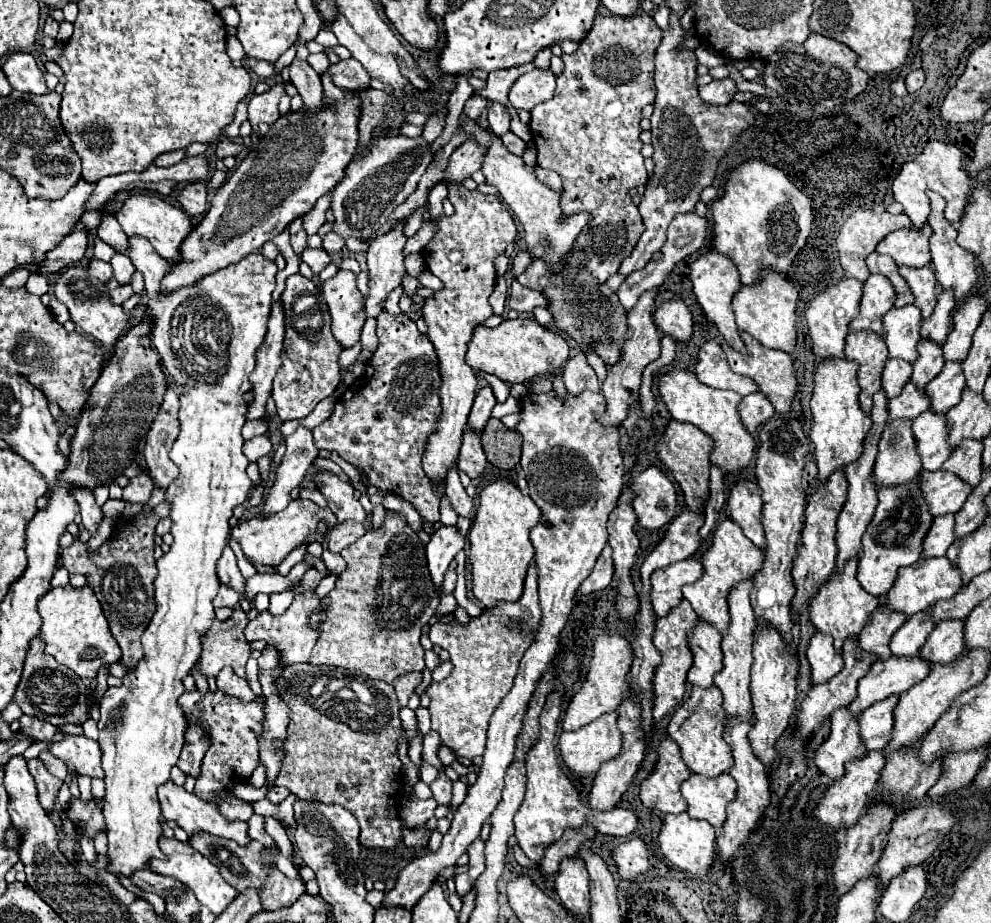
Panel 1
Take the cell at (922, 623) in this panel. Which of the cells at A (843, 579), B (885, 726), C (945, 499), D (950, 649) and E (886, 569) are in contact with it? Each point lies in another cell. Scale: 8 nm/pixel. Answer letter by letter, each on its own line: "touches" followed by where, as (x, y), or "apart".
A: apart
B: apart
C: apart
D: touches (926, 638)
E: apart

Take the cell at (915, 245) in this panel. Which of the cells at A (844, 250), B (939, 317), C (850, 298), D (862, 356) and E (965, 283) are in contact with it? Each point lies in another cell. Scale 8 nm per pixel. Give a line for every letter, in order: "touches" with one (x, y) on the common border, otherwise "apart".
A: touches (891, 233)
B: apart
C: apart
D: apart
E: touches (929, 243)

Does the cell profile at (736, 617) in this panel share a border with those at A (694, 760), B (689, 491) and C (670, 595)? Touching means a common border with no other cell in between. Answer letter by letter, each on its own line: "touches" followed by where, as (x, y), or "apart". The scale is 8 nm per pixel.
A: touches (721, 700)
B: apart
C: apart

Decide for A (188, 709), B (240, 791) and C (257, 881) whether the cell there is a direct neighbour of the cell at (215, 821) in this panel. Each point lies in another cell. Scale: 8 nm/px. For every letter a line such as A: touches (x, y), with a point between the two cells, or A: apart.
A: touches (218, 809)
B: apart
C: touches (221, 837)

